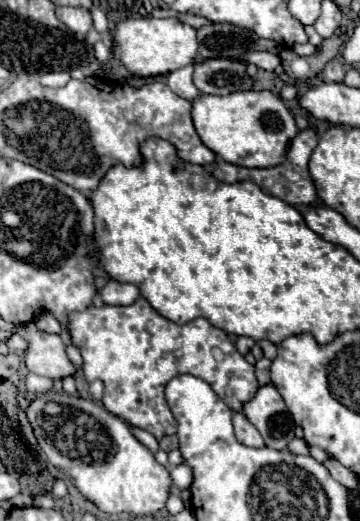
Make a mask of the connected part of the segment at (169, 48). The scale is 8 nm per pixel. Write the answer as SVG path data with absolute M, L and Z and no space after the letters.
M146 16L146 18L118 22L110 38L110 52L130 74L148 78L188 66L198 52L198 40L196 40L196 30L188 24L182 24L176 18Z

